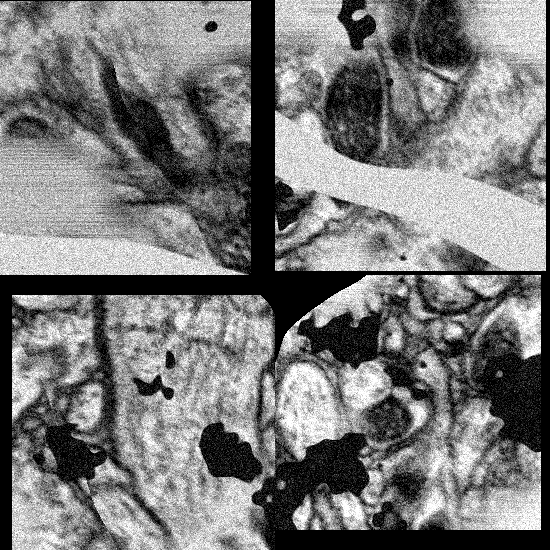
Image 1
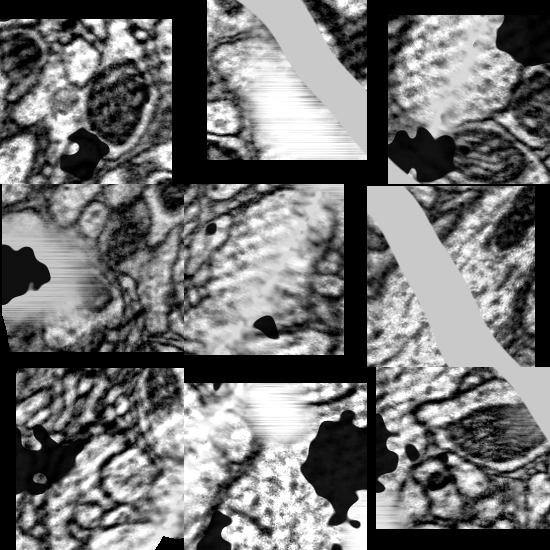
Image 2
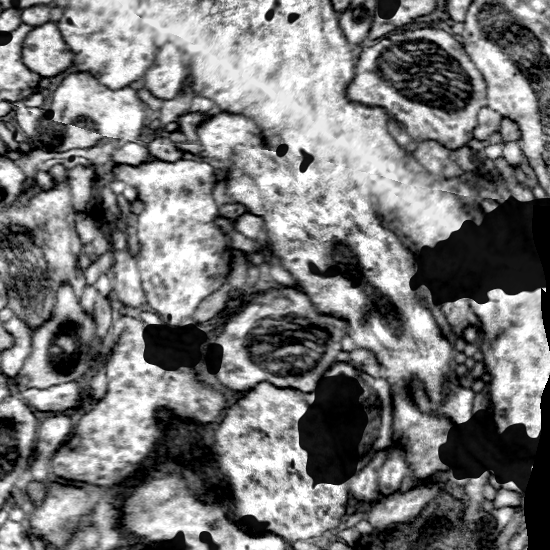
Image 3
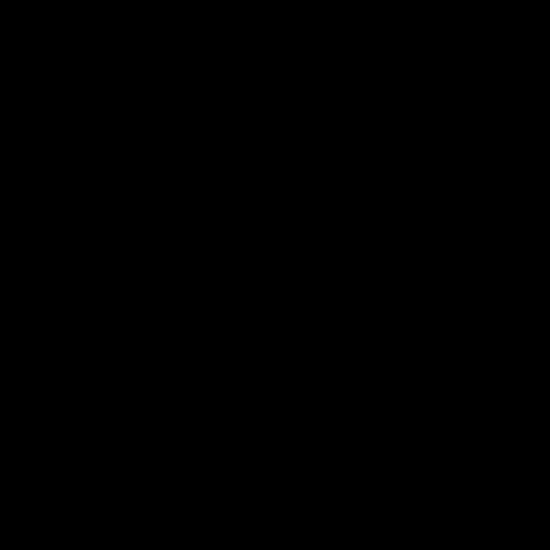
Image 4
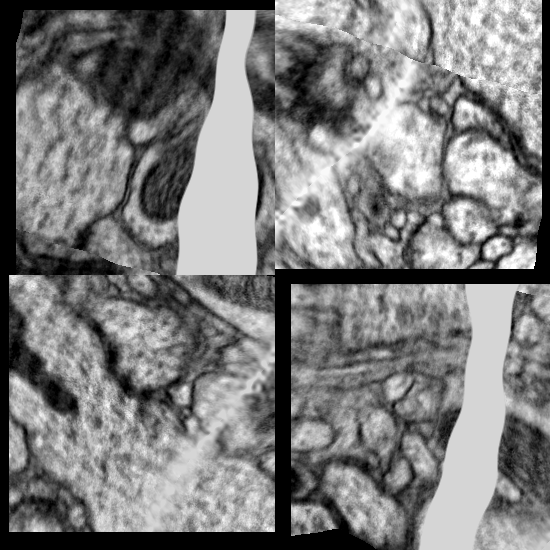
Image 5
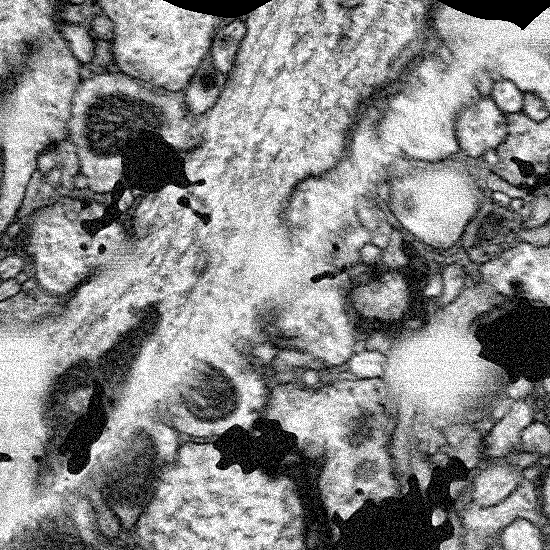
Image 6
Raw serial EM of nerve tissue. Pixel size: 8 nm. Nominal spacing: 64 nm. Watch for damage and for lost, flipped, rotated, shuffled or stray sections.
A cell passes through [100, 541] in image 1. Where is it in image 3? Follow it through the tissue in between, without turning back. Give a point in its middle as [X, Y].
[232, 210]

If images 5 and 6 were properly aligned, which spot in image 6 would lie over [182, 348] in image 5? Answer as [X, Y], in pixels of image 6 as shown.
[69, 214]

